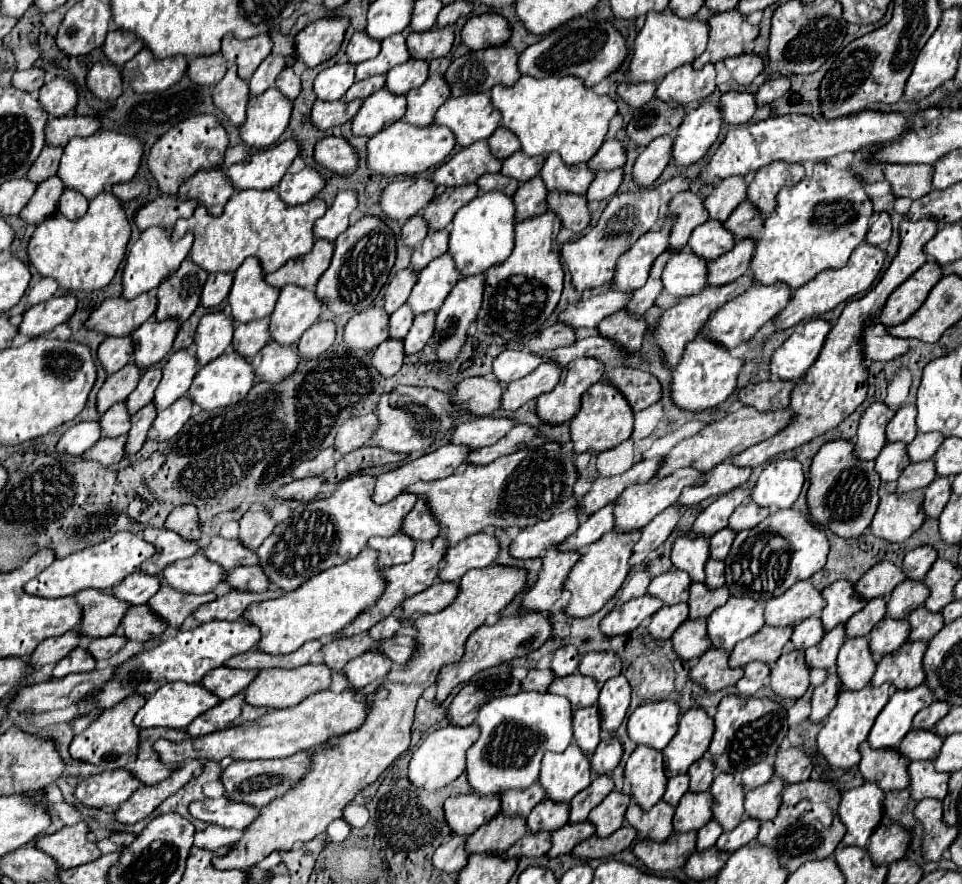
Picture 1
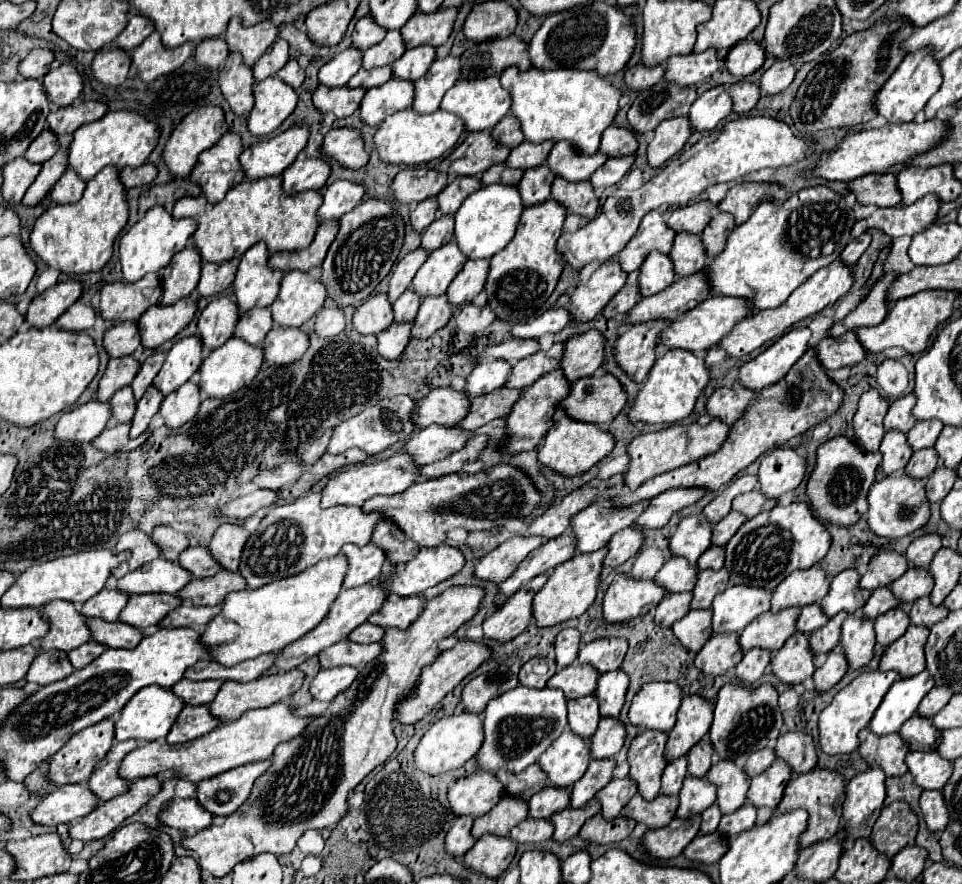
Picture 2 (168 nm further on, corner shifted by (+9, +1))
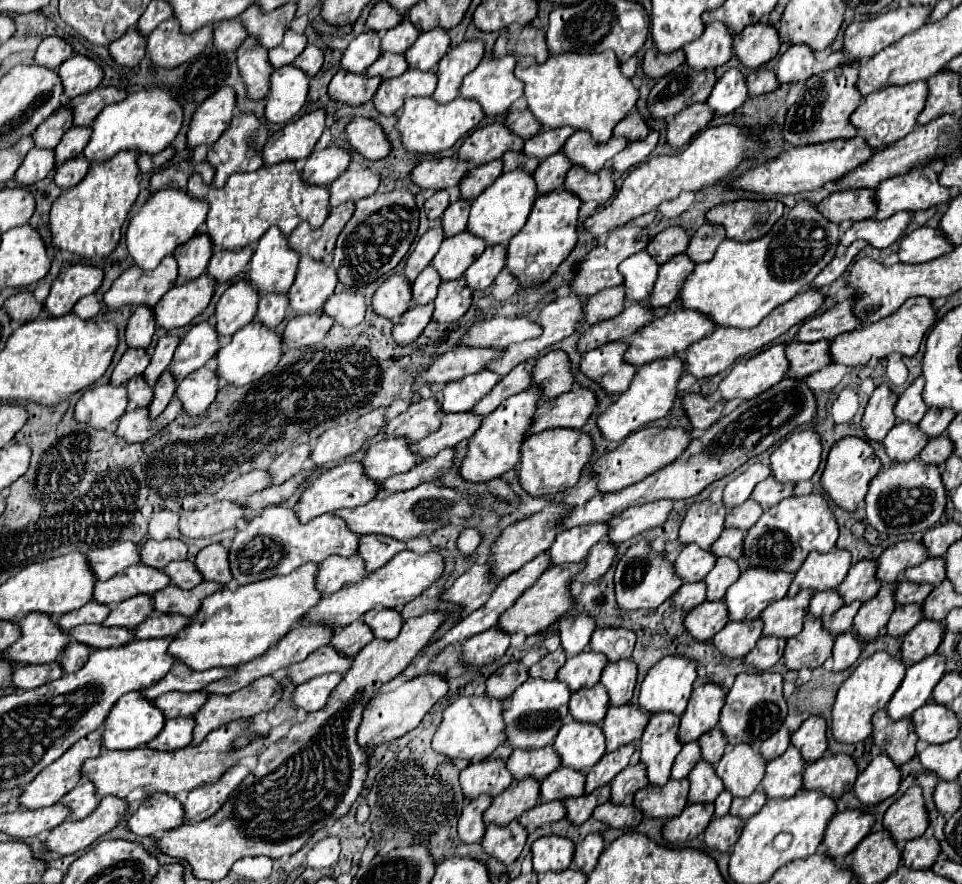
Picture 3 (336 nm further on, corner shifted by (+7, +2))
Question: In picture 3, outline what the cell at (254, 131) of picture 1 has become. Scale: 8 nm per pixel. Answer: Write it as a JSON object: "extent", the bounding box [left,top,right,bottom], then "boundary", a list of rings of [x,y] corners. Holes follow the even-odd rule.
{"extent":[266,65,308,123],"boundary":[[[294,65],[274,69],[266,97],[266,119],[270,123],[288,123],[302,109],[308,95],[308,77]]]}

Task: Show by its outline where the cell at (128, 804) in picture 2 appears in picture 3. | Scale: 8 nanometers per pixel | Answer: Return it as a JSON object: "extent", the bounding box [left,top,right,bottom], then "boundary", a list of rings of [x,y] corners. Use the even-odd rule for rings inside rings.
{"extent":[46,795,128,855],"boundary":[[[108,795],[102,799],[98,809],[90,813],[86,819],[64,821],[58,825],[48,837],[46,845],[50,851],[58,855],[70,855],[86,849],[90,843],[98,841],[104,833],[112,831],[120,819],[128,813],[128,801],[116,795]]]}

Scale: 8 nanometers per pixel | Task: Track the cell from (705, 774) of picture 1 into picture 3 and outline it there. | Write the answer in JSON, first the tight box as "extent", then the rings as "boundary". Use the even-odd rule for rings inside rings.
{"extent":[698,727,726,765],"boundary":[[[718,727],[706,731],[700,739],[698,739],[698,745],[702,749],[702,759],[710,765],[716,765],[720,761],[720,757],[724,755],[726,751],[726,741],[722,737],[722,731]]]}

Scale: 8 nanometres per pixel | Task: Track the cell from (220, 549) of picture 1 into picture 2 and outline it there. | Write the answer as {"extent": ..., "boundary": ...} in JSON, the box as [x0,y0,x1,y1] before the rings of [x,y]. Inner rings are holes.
{"extent":[178,546,220,578],"boundary":[[[196,546],[196,548],[186,548],[180,558],[178,564],[182,568],[186,568],[194,578],[208,578],[218,574],[220,566],[216,564],[216,560],[212,558],[212,554],[208,552],[208,548],[204,546]]]}

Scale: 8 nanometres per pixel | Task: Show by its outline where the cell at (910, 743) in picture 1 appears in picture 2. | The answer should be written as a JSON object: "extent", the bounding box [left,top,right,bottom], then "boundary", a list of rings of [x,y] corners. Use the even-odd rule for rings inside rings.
{"extent":[900,716,942,750],"boundary":[[[914,716],[914,720],[906,720],[900,728],[900,736],[908,742],[910,750],[932,750],[938,746],[938,740],[942,738],[940,730],[930,724],[930,718],[924,716]]]}

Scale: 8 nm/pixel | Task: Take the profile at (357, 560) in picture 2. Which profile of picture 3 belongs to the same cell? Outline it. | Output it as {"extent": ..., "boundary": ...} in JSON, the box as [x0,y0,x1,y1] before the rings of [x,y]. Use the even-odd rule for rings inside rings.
{"extent":[316,555,368,595],"boundary":[[[332,555],[318,565],[316,585],[322,595],[330,595],[366,577],[368,577],[368,571],[360,555],[352,555],[352,557]]]}

